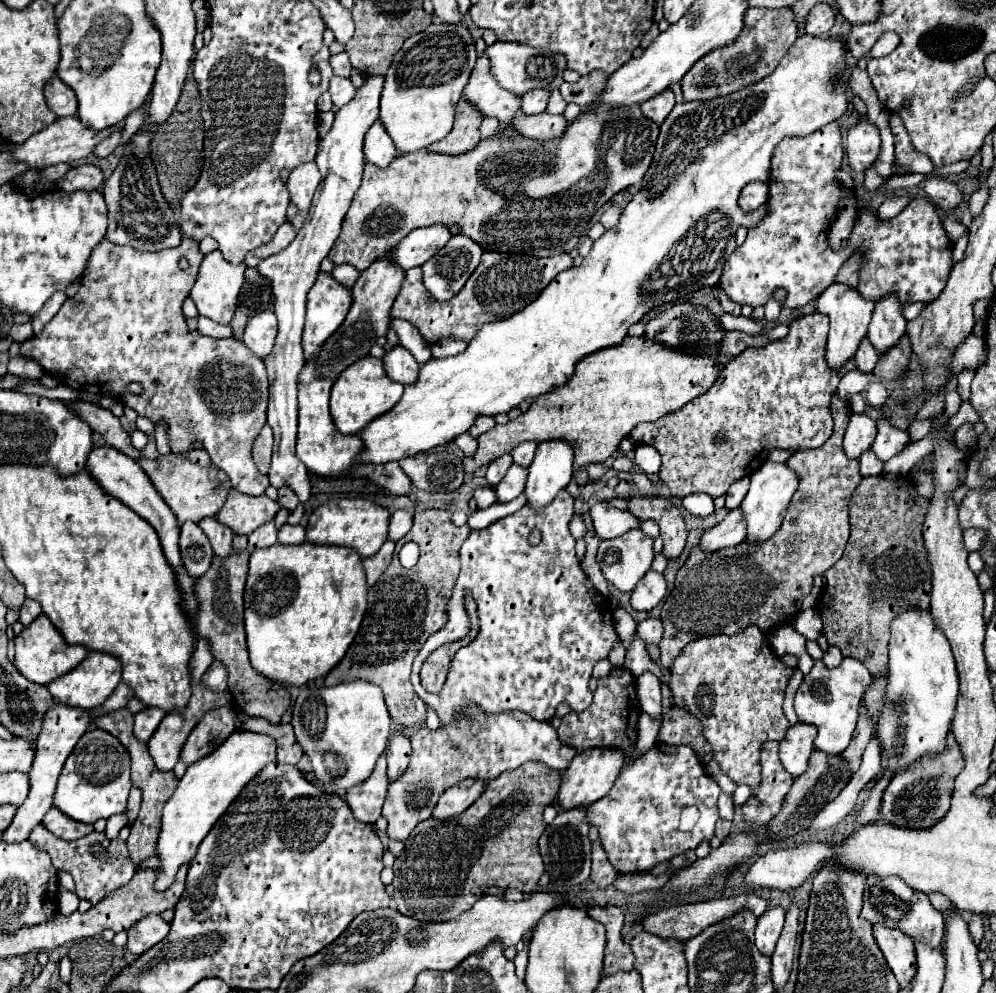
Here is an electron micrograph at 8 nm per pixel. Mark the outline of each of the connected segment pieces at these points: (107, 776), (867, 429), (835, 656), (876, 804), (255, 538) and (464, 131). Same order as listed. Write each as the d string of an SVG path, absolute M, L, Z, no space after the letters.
M90 728L62 768L54 794L54 806L78 822L94 824L100 818L124 812L130 788L130 754L112 734L100 728Z
M852 414L844 436L844 452L850 458L858 458L862 452L870 450L874 438L876 438L876 422L868 414Z
M828 648L828 652L824 654L822 662L826 664L826 668L836 668L842 662L842 652L838 648Z
M890 770L884 772L884 774L876 780L876 784L874 784L872 790L870 790L868 800L864 802L860 814L856 816L856 828L866 826L866 824L874 824L874 822L880 822L880 820L882 820L880 802L882 802L882 794L884 794L884 790L888 788L890 780L892 780L892 772L890 772Z
M264 524L260 526L256 532L252 532L252 536L248 536L248 550L260 550L260 548L268 548L276 544L276 528L274 524Z
M464 96L460 98L460 104L456 106L456 124L452 128L452 132L442 138L436 144L430 144L428 150L430 152L444 152L444 154L456 154L456 152L468 152L468 148L474 148L480 142L480 122L482 122L482 114L480 110L470 104L468 100L464 100Z

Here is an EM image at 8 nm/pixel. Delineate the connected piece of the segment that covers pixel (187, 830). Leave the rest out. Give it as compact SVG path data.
M234 732L220 748L218 752L208 754L204 760L198 760L196 764L186 768L186 774L180 778L174 794L170 796L170 800L164 804L164 814L162 814L162 826L160 826L160 834L158 834L158 842L156 842L156 856L160 858L158 864L158 878L154 882L154 890L156 892L164 892L172 886L176 872L180 870L180 866L190 864L192 858L196 856L196 850L200 846L200 842L204 840L204 836L210 832L210 828L216 824L216 820L226 812L226 808L236 800L236 796L240 794L240 790L268 764L276 760L276 742L270 736L264 734L254 734L254 732Z

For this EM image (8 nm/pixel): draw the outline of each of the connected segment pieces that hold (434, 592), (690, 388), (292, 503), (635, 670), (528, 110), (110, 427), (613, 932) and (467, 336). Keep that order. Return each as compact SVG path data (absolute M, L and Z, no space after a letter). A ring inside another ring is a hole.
M422 510L414 514L412 530L396 542L396 554L368 592L368 612L358 636L348 648L342 662L326 676L326 686L340 682L368 680L384 690L390 716L400 726L420 726L426 722L426 704L410 684L410 668L428 636L436 634L448 622L448 600L460 570L460 546L468 538L470 526L454 526L448 510ZM406 542L420 546L420 558L414 568L402 568L398 552Z
M776 330L762 334L724 332L718 360L710 356L676 352L650 338L628 338L616 348L604 348L604 352L596 352L596 356L586 356L584 362L576 366L576 376L572 376L564 388L536 398L528 412L482 434L478 438L476 456L462 460L464 470L472 474L482 464L512 452L512 448L516 448L520 442L546 442L556 438L564 438L574 446L576 466L604 462L618 450L620 442L632 432L632 428L636 428L640 422L656 422L658 418L704 394L716 382L720 368L724 368L732 356L738 356L750 346L766 346L772 338L772 332L776 338Z
M288 486L280 488L280 490L278 490L278 504L280 504L282 508L286 508L288 512L294 512L294 508L298 506L296 494L294 494L294 492L292 492Z
M636 631L634 633L633 642L626 651L623 666L629 669L634 677L638 677L642 672L648 670L654 673L661 681L662 672L660 668L657 667L657 664L651 659L644 643L638 637Z
M530 90L522 96L522 112L524 114L540 114L546 110L550 92L544 90Z
M74 402L72 404L76 408L76 412L84 418L84 422L88 422L92 426L94 432L100 432L106 440L108 446L120 450L122 454L138 460L138 458L158 458L158 450L154 442L148 442L146 448L136 450L130 444L130 436L128 432L122 428L120 420L116 416L112 416L110 410L102 408L102 406L94 406L88 402Z
M592 914L594 920L604 924L606 928L606 950L604 950L604 976L616 974L620 970L634 968L634 954L632 948L624 944L620 930L624 924L624 914Z
M484 252L480 266L468 278L466 286L448 302L434 300L422 284L422 270L412 268L404 274L404 284L392 306L392 318L402 318L414 324L428 344L436 344L438 340L450 336L470 342L482 324L520 312L528 306L528 302L534 302L540 296L540 292L552 282L552 278L556 278L556 274L572 266L574 262L568 254L538 258L528 254Z

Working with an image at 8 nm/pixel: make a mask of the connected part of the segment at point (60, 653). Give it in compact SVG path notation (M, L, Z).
M40 614L28 628L24 628L14 642L16 642L16 662L14 662L16 668L20 670L20 674L24 674L28 680L36 684L50 684L52 680L64 676L66 672L76 668L88 654L86 648L66 644L62 634L56 632L52 622L44 614Z

